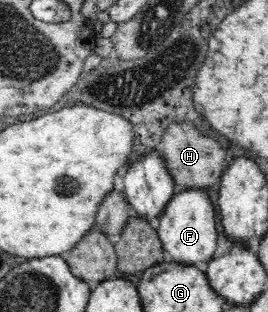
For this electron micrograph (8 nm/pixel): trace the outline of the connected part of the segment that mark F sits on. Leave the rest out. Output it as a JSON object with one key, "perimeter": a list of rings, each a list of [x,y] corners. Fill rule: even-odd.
{"perimeter":[[[199,188],[177,189],[164,212],[158,216],[155,224],[157,235],[163,249],[172,257],[173,262],[196,266],[200,262],[210,262],[216,250],[216,212],[206,190]]]}

